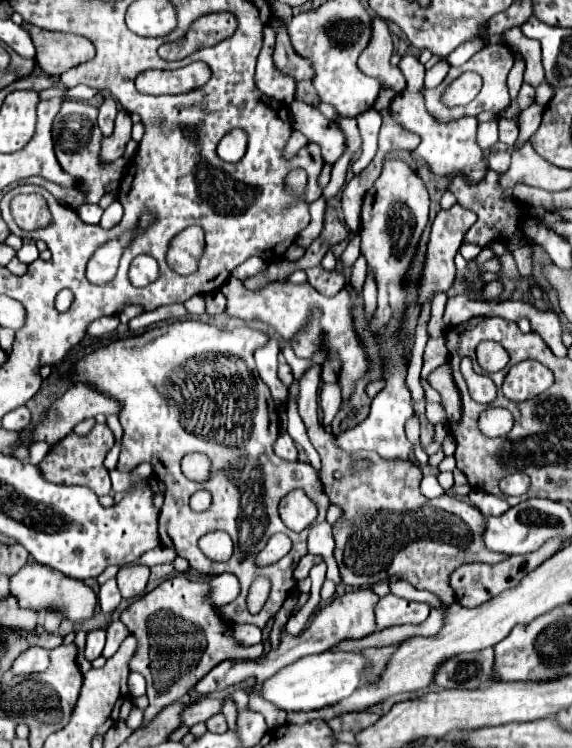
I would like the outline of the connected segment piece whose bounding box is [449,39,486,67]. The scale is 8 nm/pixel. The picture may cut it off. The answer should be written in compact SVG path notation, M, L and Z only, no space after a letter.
M474 39L460 45L450 54L450 65L459 67L467 62L477 51L480 51L486 42L481 39Z

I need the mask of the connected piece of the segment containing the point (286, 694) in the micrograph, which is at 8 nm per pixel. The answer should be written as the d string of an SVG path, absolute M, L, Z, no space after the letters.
M319 653L283 667L273 677L263 681L261 687L245 687L247 695L257 693L265 701L273 703L283 711L313 711L349 697L359 687L359 673L367 667L367 661L359 653Z

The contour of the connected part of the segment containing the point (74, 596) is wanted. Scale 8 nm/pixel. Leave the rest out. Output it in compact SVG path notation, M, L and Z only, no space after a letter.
M27 563L19 573L11 577L9 589L11 589L11 595L17 599L19 607L33 609L33 611L45 611L45 609L59 611L65 619L71 619L71 621L91 619L97 605L95 591L89 585L73 577L61 575L59 571L53 571L51 567L45 567L41 563Z

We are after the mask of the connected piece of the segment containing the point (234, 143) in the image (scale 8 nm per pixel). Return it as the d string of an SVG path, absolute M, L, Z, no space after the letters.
M243 129L229 131L217 147L217 153L223 161L239 161L247 149L247 133Z

